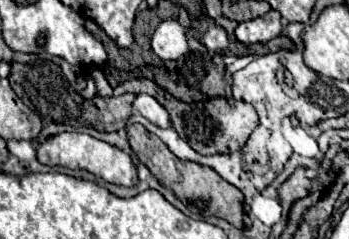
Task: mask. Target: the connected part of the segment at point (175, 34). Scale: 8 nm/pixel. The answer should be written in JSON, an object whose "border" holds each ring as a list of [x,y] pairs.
{"border":[[[163,20],[153,32],[151,46],[159,58],[179,60],[189,50],[185,26],[181,26],[179,20]]]}

